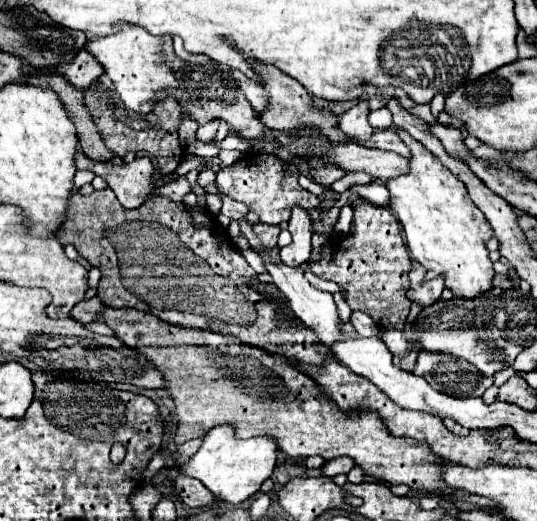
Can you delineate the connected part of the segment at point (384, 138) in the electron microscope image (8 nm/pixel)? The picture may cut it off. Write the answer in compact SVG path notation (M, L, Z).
M376 130L370 138L370 142L360 142L362 146L368 146L368 148L384 148L384 150L392 150L392 152L398 152L402 156L410 156L410 150L408 146L398 138L398 134L394 130Z

